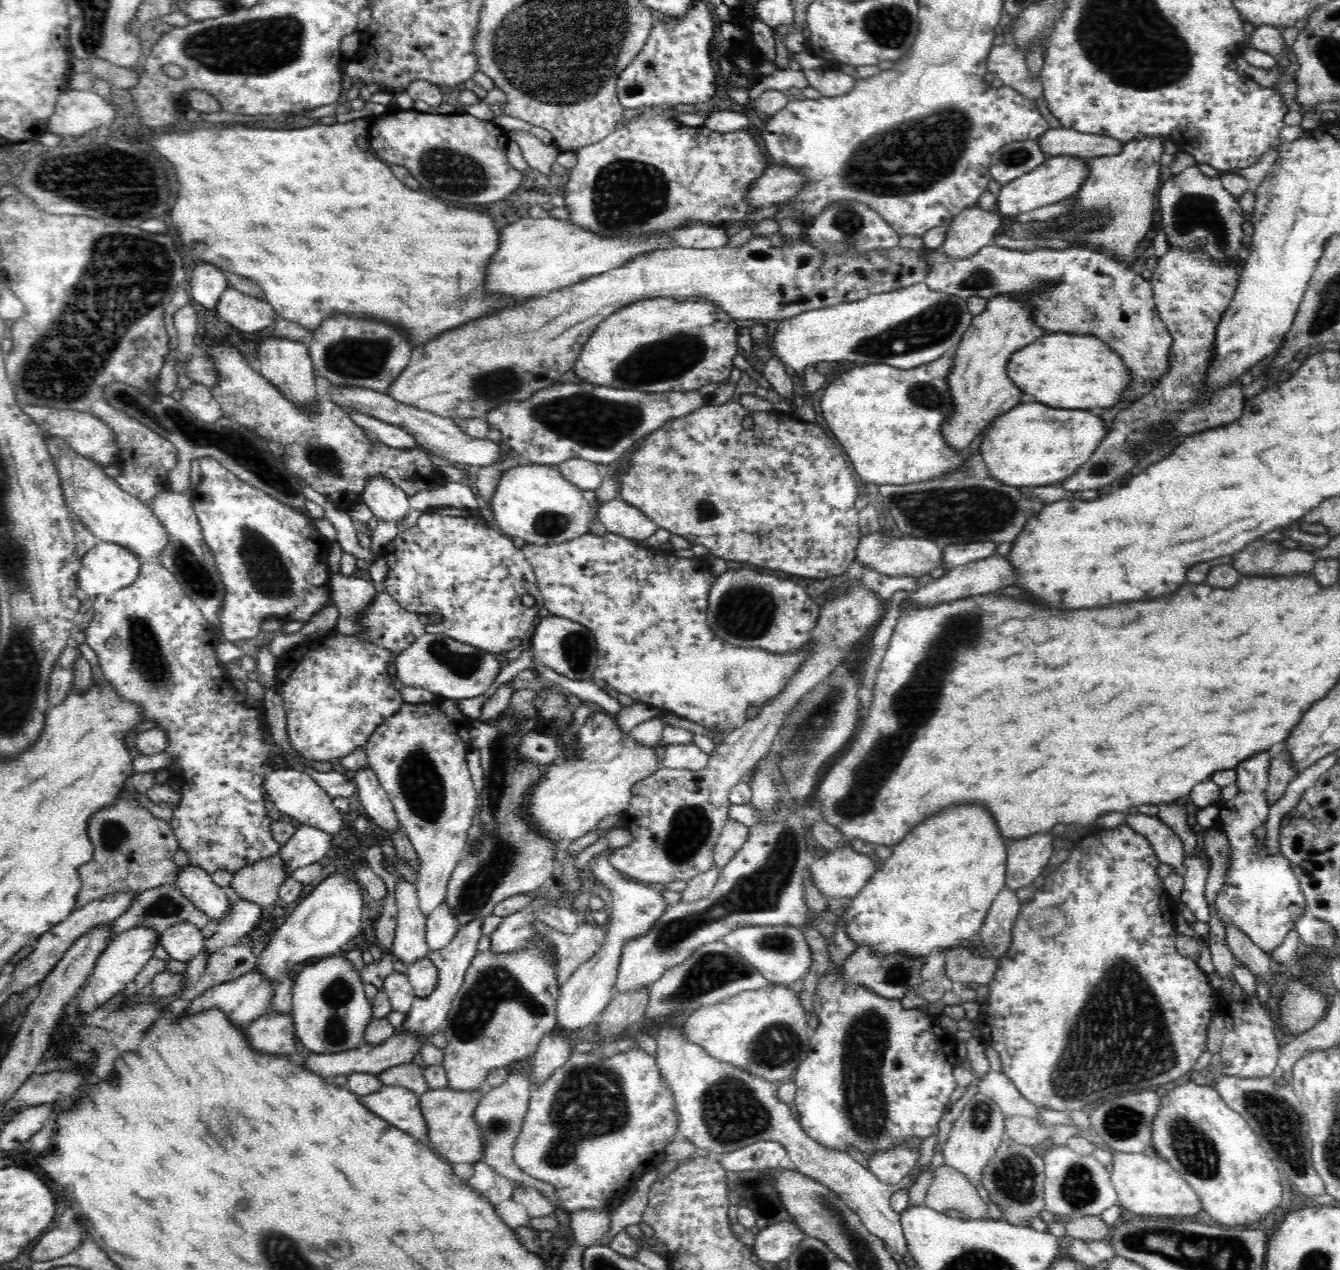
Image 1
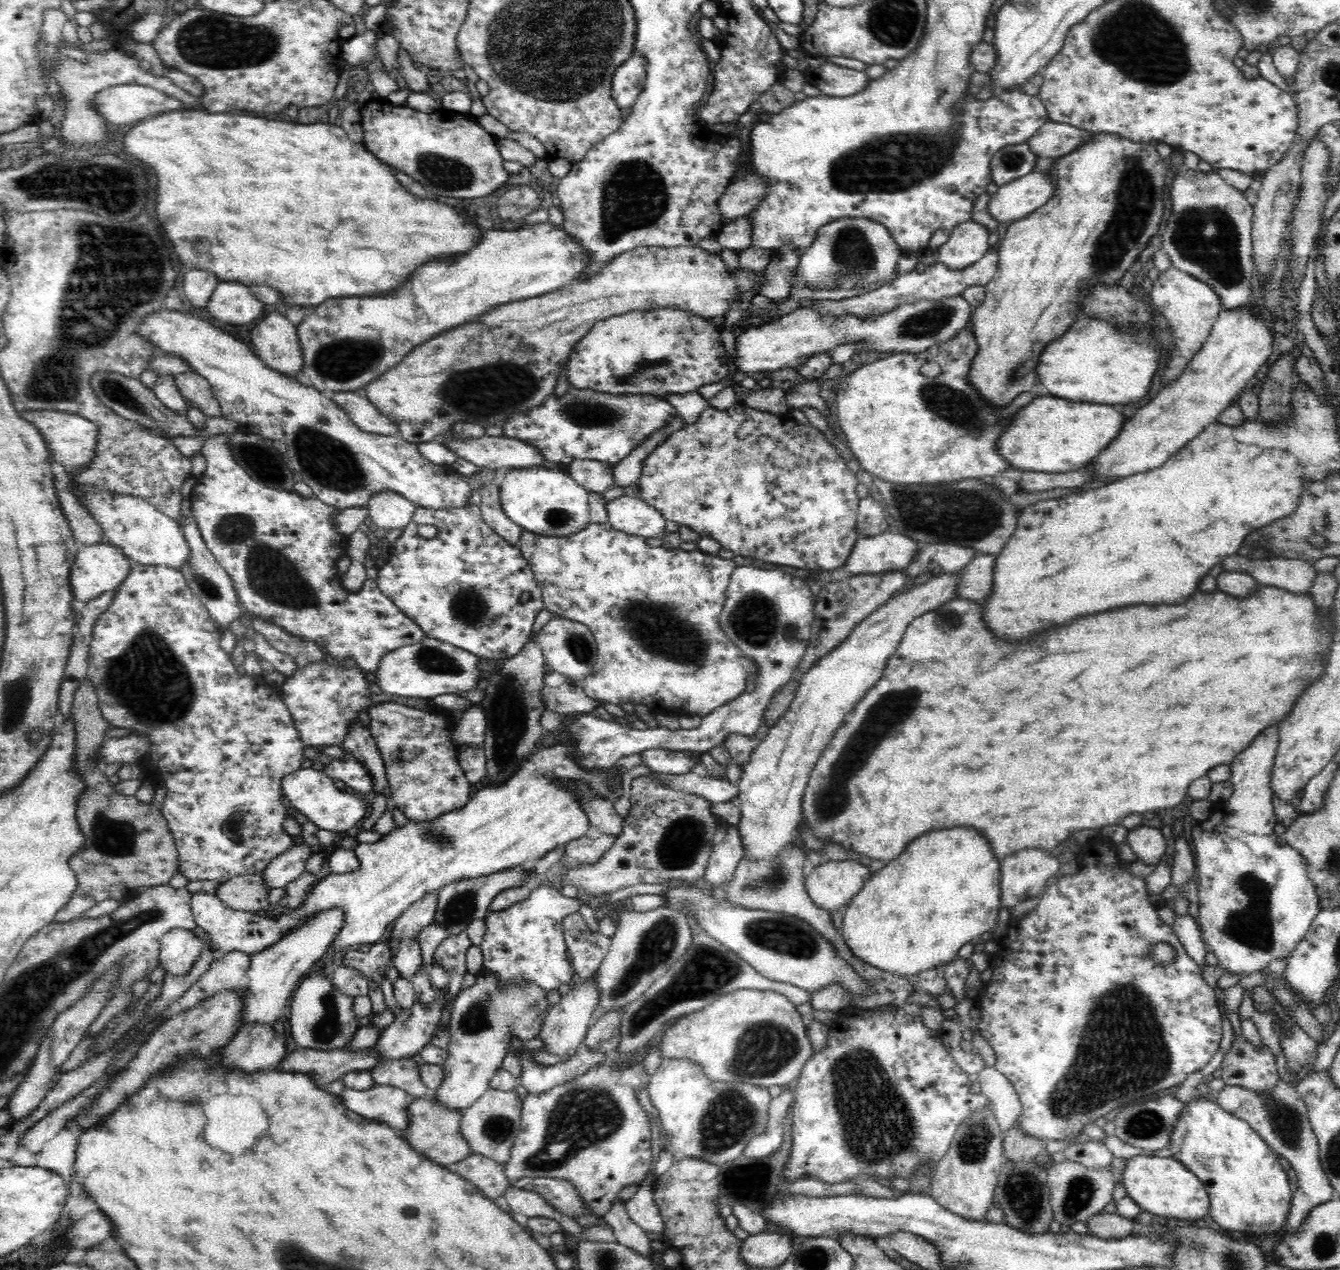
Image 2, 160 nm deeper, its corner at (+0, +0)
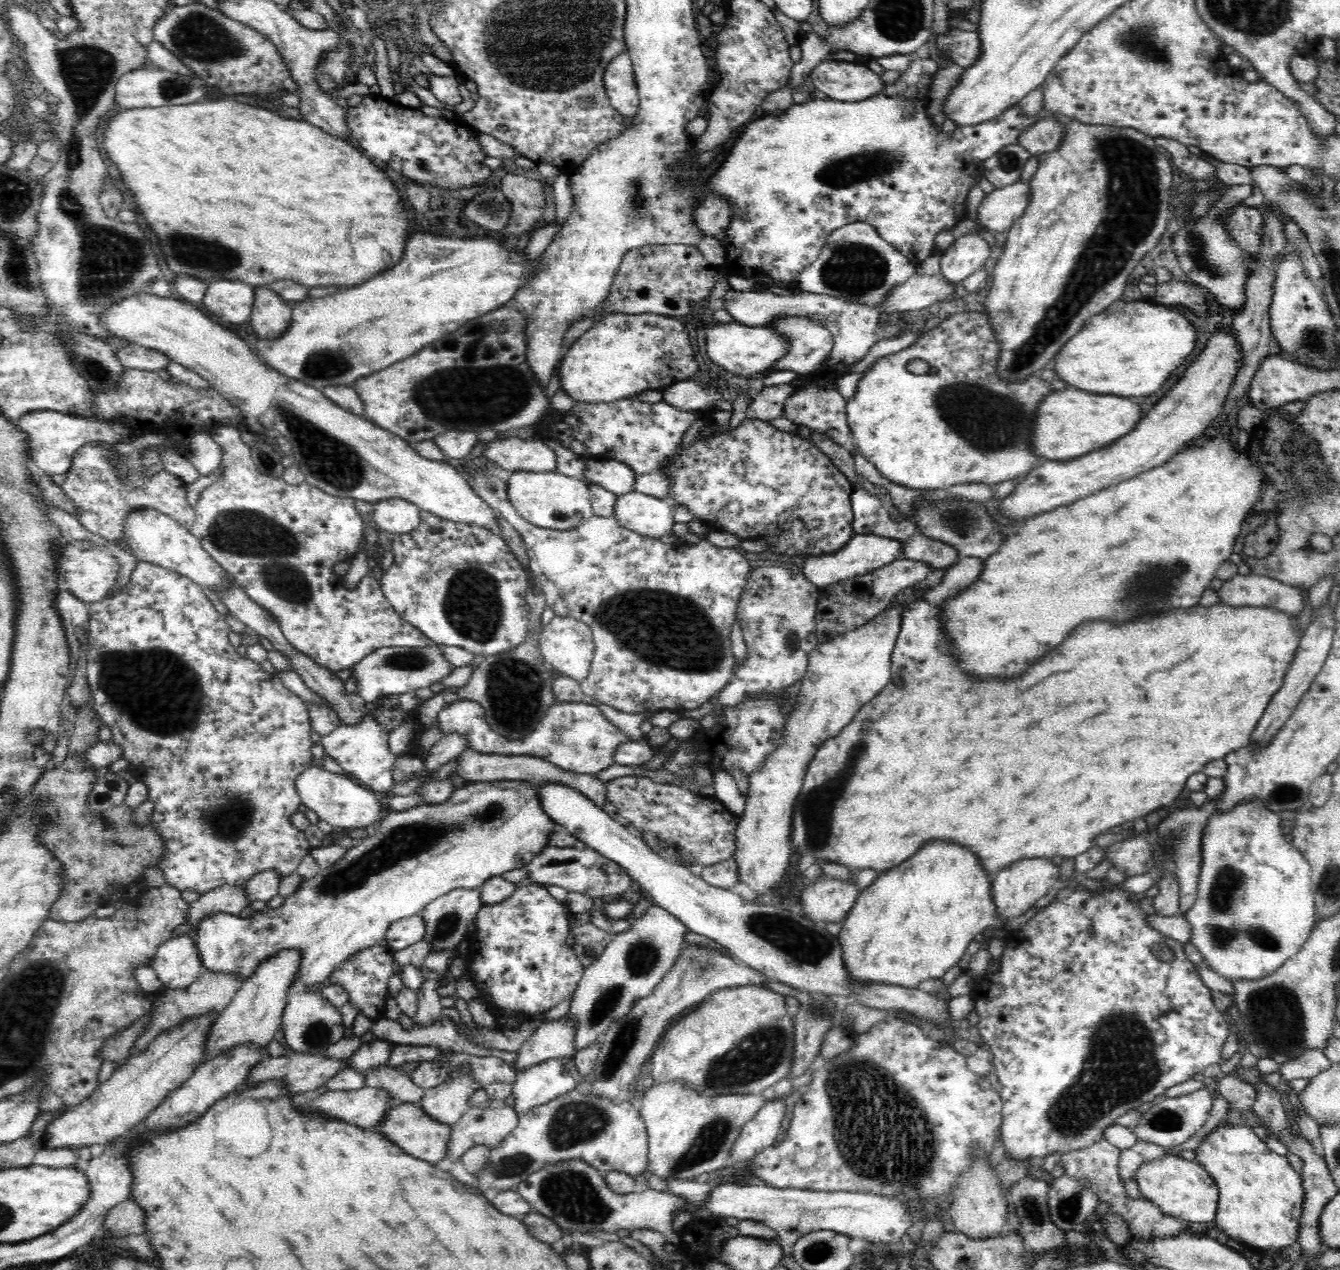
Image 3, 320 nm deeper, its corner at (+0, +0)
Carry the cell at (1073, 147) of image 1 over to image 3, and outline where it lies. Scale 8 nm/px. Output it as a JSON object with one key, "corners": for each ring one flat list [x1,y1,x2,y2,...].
{"corners":[[1046,116,1040,120,1034,121,1022,134,1018,135,1017,143,1038,156,1042,153,1056,150,1062,142,1065,133,1065,126,1057,117]]}

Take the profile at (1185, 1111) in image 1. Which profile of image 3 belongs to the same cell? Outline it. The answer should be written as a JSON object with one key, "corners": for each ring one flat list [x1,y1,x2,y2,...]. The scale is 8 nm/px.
{"corners":[[1223,1124,1212,1130,1204,1142,1194,1152,1198,1163,1210,1173,1218,1185,1218,1206,1216,1224,1231,1238,1247,1243,1252,1247,1278,1253,1298,1241,1298,1226,1304,1204,1304,1187,1301,1173,1296,1172,1286,1156,1278,1155,1266,1147,1250,1126,1246,1124]]}

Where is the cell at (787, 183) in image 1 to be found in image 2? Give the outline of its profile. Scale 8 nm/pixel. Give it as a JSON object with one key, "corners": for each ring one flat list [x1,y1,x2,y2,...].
{"corners":[[746,176,730,184,716,201,723,224,745,216,760,204,767,193,767,180,761,176]]}

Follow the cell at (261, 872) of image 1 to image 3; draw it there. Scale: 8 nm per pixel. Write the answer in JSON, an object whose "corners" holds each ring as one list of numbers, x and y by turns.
{"corners":[[244,884,240,886,222,885,202,894,196,902,190,903,190,909,183,924,188,924,190,934,194,935,204,916,210,916,216,912,238,915,247,909,251,902,246,899]]}

